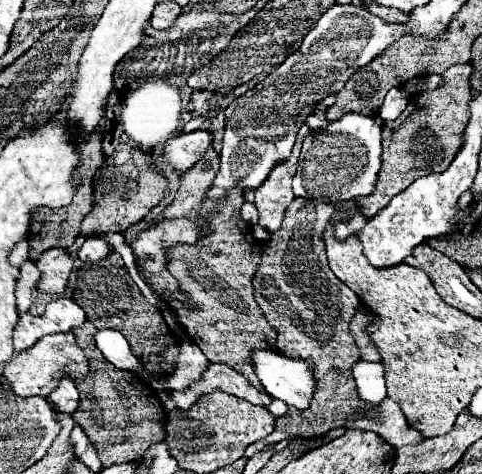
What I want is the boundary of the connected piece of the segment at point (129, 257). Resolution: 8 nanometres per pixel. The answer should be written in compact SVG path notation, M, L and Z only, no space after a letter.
M105 234L105 238L107 238L107 242L113 246L113 250L117 250L121 256L123 256L123 260L125 260L125 264L127 266L131 266L133 262L135 262L135 258L133 258L133 252L131 252L131 248L125 244L125 238L123 238L123 234Z

